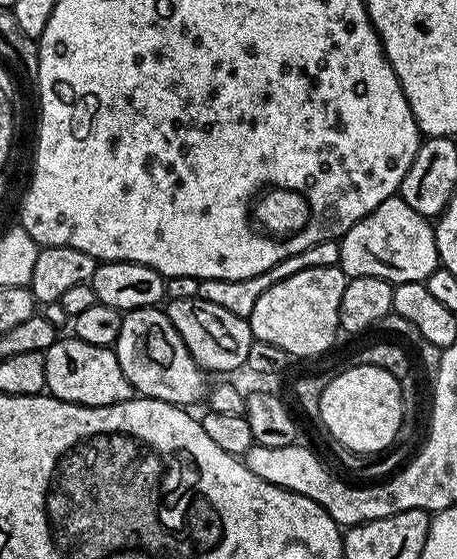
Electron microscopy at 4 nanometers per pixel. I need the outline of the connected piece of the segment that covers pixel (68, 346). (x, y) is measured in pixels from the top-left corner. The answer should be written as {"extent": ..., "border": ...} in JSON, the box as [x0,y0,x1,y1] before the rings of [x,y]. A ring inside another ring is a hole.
{"extent":[44,336,131,406],"border":[[[61,336],[51,348],[44,351],[47,364],[45,390],[64,402],[80,406],[110,406],[116,402],[128,402],[131,387],[116,353],[108,346],[83,344],[83,340],[72,336]]]}

